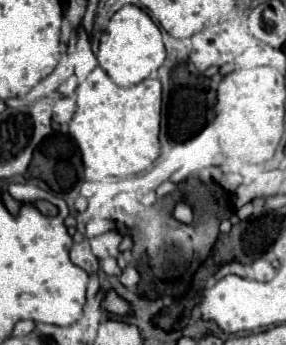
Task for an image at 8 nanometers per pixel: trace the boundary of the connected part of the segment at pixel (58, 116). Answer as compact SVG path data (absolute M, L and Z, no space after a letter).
M61 98L53 106L53 120L59 124L67 124L75 114L75 104L71 98Z

